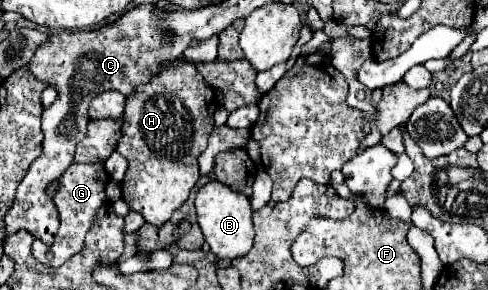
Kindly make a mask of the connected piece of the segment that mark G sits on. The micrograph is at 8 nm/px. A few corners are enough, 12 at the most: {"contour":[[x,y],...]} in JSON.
{"contour":[[71,164],[55,206],[61,228],[51,246],[34,240],[45,266],[83,248],[93,214],[105,202],[103,164]]}

